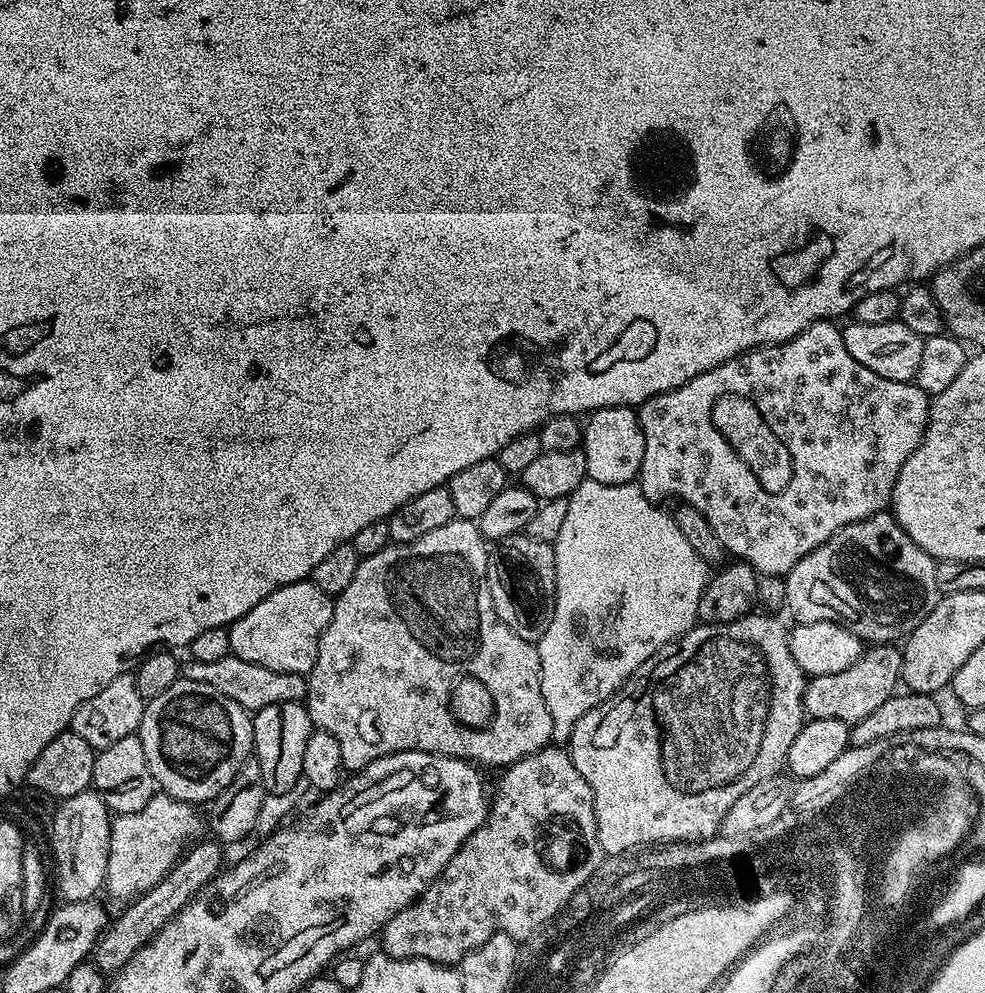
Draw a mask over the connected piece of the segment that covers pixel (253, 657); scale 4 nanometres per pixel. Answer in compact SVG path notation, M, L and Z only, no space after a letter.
M311 579L299 580L274 590L274 594L262 598L262 602L254 606L254 610L242 614L242 618L235 620L228 628L231 655L242 658L242 662L254 662L254 666L266 666L266 670L301 674L311 672L318 658L318 642L332 617L333 603L333 597L326 595Z

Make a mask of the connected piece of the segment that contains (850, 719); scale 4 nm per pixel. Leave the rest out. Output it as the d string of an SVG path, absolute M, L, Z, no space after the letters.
M895 643L877 644L869 647L846 670L838 674L813 676L804 690L804 710L813 720L834 718L851 726L857 724L866 714L874 714L882 702L886 702L897 691L901 683L900 667L904 661L901 649Z

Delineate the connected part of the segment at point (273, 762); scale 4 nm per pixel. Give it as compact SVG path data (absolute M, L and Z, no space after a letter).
M274 702L274 706L266 706L262 710L258 710L252 716L252 746L254 749L254 758L258 762L258 766L262 766L262 782L264 783L264 791L268 794L286 794L293 791L297 786L296 783L301 783L304 771L302 770L302 758L306 751L306 742L310 742L310 734L314 730L314 725L311 718L308 716L307 707L301 702Z

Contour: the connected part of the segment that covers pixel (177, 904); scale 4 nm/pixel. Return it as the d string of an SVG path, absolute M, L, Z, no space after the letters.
M207 839L193 843L152 889L135 897L125 907L129 908L105 928L94 949L94 963L101 972L115 974L124 968L142 946L149 944L218 875L225 863L225 849L215 839Z

